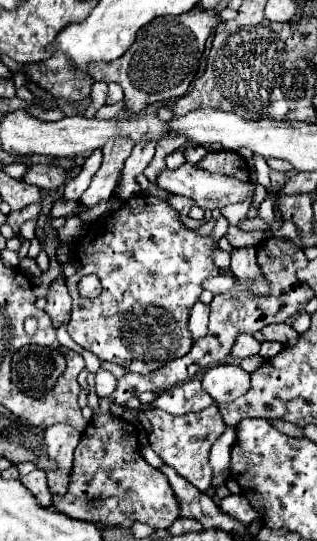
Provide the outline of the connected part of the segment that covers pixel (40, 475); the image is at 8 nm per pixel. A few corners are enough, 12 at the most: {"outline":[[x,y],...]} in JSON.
{"outline":[[35,468],[21,484],[39,504],[51,506],[45,472]]}

